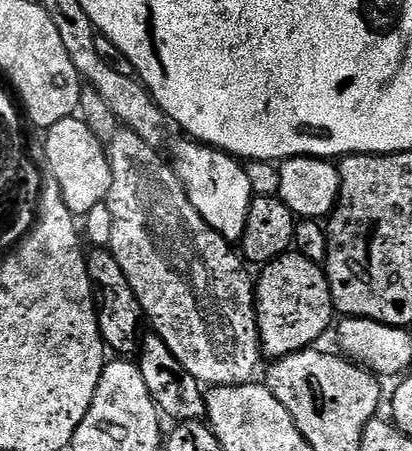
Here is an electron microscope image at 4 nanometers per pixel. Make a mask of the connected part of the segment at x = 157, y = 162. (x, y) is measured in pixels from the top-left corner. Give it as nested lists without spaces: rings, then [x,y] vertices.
[[[121,126],[114,134],[114,138],[107,143],[108,161],[110,162],[110,170],[112,171],[112,185],[110,186],[110,194],[107,203],[110,215],[113,218],[113,238],[110,243],[110,255],[118,262],[121,272],[126,276],[130,288],[134,290],[134,294],[141,303],[141,310],[146,317],[147,323],[151,331],[160,336],[166,346],[170,348],[170,353],[196,378],[201,385],[211,386],[217,384],[247,384],[253,379],[252,376],[256,372],[256,367],[262,361],[262,353],[260,350],[260,331],[258,330],[258,322],[256,321],[256,290],[254,287],[254,276],[247,272],[245,261],[242,259],[241,253],[229,241],[222,238],[222,234],[218,234],[213,228],[202,218],[202,214],[198,214],[198,210],[194,210],[194,206],[190,202],[190,198],[186,194],[186,190],[182,186],[182,182],[176,176],[175,167],[171,163],[168,164],[159,156],[157,145],[146,142],[146,138],[138,138],[138,134],[134,134],[134,130]]]

